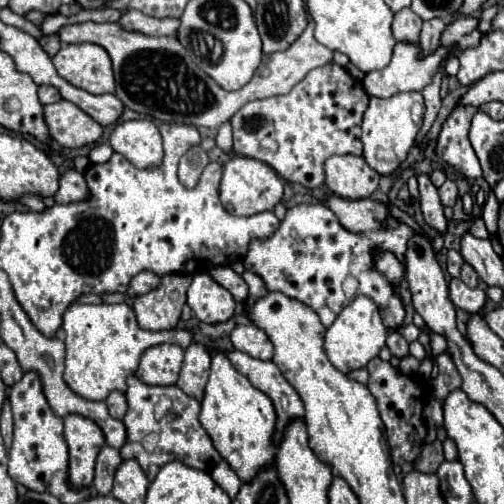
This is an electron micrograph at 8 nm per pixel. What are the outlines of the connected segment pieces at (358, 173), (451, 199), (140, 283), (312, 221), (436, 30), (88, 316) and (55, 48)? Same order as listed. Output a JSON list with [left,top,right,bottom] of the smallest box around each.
[[325,156,381,200],[439,180,457,206],[129,272,161,296],[243,204,413,332],[419,18,445,56],[63,302,193,400],[39,34,61,56]]

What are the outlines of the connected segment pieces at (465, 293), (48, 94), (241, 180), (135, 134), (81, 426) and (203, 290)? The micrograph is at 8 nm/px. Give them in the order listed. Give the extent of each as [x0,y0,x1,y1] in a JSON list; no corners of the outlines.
[[449,278,487,314],[39,86,61,104],[221,156,283,216],[111,120,163,168],[65,414,105,488],[187,272,235,324]]

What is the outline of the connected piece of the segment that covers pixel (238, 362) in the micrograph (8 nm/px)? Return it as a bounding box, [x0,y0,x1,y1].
[223,350,303,442]

